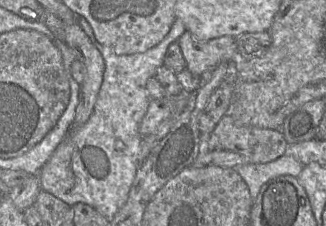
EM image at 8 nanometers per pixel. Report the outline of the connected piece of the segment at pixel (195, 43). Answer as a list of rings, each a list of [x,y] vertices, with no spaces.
[[[188,31],[178,39],[186,68],[196,76],[213,68],[221,62],[229,62],[238,58],[236,38],[221,36],[207,41],[199,41]]]

